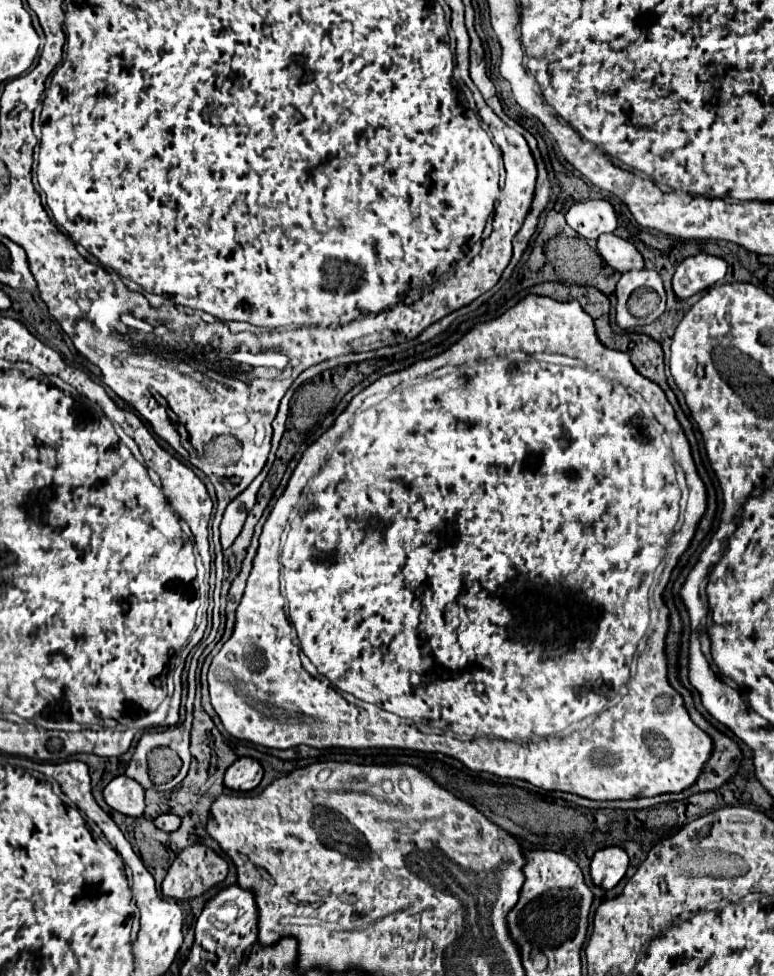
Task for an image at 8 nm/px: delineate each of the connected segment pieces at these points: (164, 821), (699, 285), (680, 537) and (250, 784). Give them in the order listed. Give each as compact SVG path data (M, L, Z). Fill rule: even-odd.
M163 813L163 815L159 815L155 821L153 821L161 831L167 831L167 833L171 833L171 831L175 831L175 829L179 829L179 823L181 823L181 819L177 817L177 815L173 815L173 813Z
M697 253L687 257L673 275L673 291L679 299L687 299L699 291L709 289L727 273L727 263L721 257Z
M527 295L527 297L523 297L517 305L513 305L509 311L505 311L501 317L473 325L473 327L469 329L469 333L465 333L465 335L463 335L457 343L453 343L447 351L443 351L443 353L439 353L439 355L433 358L425 359L425 361L418 361L402 371L380 377L377 381L356 395L347 406L347 409L335 419L335 423L333 423L313 445L309 445L309 447L305 449L301 461L297 463L297 467L295 467L295 471L293 471L293 475L291 475L291 479L289 479L289 483L287 483L287 487L285 487L285 491L283 491L283 495L277 499L277 503L275 503L275 507L273 507L269 519L267 519L265 525L263 525L263 533L261 533L261 537L259 537L259 549L257 549L257 555L255 555L255 561L253 561L253 571L251 571L251 575L249 575L249 579L247 579L247 587L245 587L243 599L241 599L241 603L239 603L239 607L237 607L237 613L235 613L235 629L233 629L233 635L231 635L231 639L221 647L221 651L213 657L213 661L211 661L211 665L209 665L207 681L209 681L211 705L213 705L215 713L219 715L223 727L225 727L233 737L245 739L245 741L251 741L251 743L257 743L257 745L273 747L273 749L291 749L291 747L297 747L297 745L309 745L309 747L315 747L315 749L327 749L327 747L343 747L343 749L397 747L397 749L415 749L415 751L443 753L443 755L449 755L449 757L459 759L465 767L469 767L469 769L473 769L473 771L487 771L487 773L493 773L493 775L497 775L497 777L523 779L523 781L529 781L531 785L541 787L541 789L547 789L547 791L567 791L567 793L575 793L575 795L579 795L579 797L587 797L587 799L593 799L593 801L615 801L615 799L625 799L625 801L627 801L627 799L635 799L635 797L655 797L655 795L663 795L663 793L679 793L679 791L683 791L683 789L689 789L689 787L697 781L697 777L701 775L701 771L705 769L705 765L707 765L707 761L709 761L709 757L711 757L711 751L713 751L713 739L711 739L705 731L701 731L701 729L691 721L691 717L689 717L689 713L687 713L687 709L685 709L685 705L683 705L683 697L669 685L669 681L667 681L667 655L640 654L646 649L647 641L649 641L650 637L649 635L657 625L657 623L651 623L651 619L649 619L649 587L653 585L653 573L655 573L657 565L661 563L661 559L665 557L665 568L661 576L659 576L656 587L651 594L655 606L659 609L659 613L661 613L663 609L669 611L664 604L663 591L670 580L672 570L679 561L679 557L685 553L685 549L689 547L691 539L695 537L697 525L699 525L699 521L701 521L705 509L707 509L705 485L703 485L701 477L697 475L695 461L693 461L693 457L691 457L689 441L687 441L687 437L685 437L685 433L683 433L683 427L681 427L679 421L675 419L675 411L673 411L671 403L667 401L663 389L661 389L657 383L649 381L647 377L639 375L639 373L635 371L635 367L631 365L627 353L609 349L609 347L605 347L605 345L597 339L593 319L585 311L581 311L581 305L579 305L577 301L561 303L561 301L553 301L553 299L549 299L549 297L541 297L541 295ZM489 358L491 358L491 363L463 365L463 363L469 363L469 361L481 361L481 359ZM673 460L675 464L677 463L683 467L683 471L685 471L684 476L687 477L687 482L686 478L684 481L686 484L677 485L678 482L677 479L675 479ZM679 506L680 512L683 512L683 527L680 528L681 531L678 530L677 533L673 535L673 529L675 529L677 519L679 519ZM302 660L310 661L316 667L317 671L321 671L320 676L314 677L309 674L303 668ZM435 733L448 734L448 741L443 743L441 736L435 735Z
M251 757L237 759L225 773L225 785L233 791L251 791L261 783L263 767Z

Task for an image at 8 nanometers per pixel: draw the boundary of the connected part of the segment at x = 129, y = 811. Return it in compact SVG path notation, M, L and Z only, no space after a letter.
M125 775L115 777L103 789L105 803L111 809L115 809L127 817L141 817L143 815L143 809L145 809L143 795L145 795L143 787Z

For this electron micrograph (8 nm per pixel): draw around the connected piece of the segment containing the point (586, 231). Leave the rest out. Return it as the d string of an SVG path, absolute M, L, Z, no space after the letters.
M579 201L565 213L569 227L585 239L597 239L603 233L613 233L617 217L607 201Z

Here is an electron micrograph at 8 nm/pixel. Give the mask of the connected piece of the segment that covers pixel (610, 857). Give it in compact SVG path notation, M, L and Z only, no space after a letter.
M607 847L597 851L589 871L593 885L605 891L613 889L623 879L627 865L629 865L629 857L621 847Z

